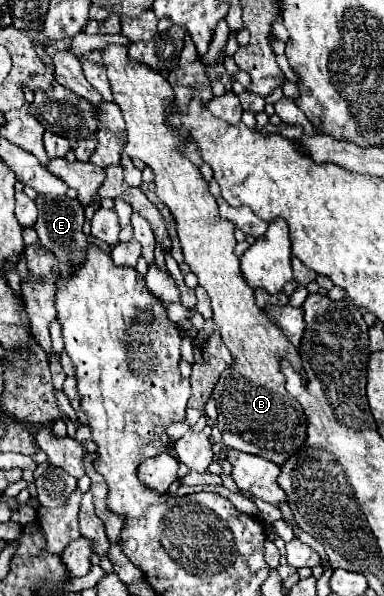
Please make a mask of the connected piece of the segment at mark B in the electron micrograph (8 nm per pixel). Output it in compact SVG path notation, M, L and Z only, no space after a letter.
M107 45L101 49L101 59L113 87L113 99L121 107L127 123L125 153L131 159L141 159L153 169L155 193L175 217L185 263L199 277L199 285L209 293L213 321L221 331L223 343L233 355L233 363L225 369L225 373L221 373L213 389L213 399L217 401L219 411L217 425L221 429L223 443L283 465L283 461L289 459L307 437L305 413L297 399L287 393L285 377L279 371L279 361L287 360L304 376L299 352L281 333L281 329L255 305L253 291L245 285L239 257L233 253L237 243L233 237L235 225L219 215L215 197L209 193L207 181L201 177L199 167L177 153L181 143L165 125L167 113L163 101L173 99L173 89L167 79L147 65L129 61L127 47L123 45Z

